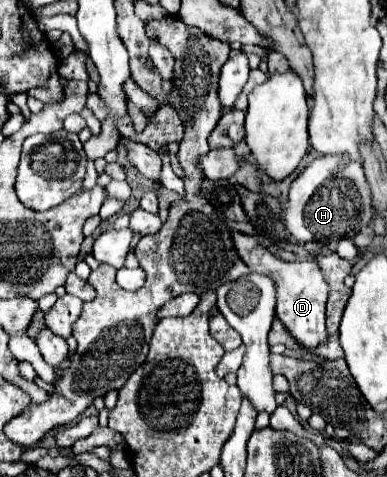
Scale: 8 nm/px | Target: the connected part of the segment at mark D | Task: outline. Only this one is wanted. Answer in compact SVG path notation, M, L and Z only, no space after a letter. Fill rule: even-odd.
M233 234L233 242L237 248L237 254L253 272L269 274L275 280L277 318L287 328L287 332L293 336L293 340L299 342L299 346L305 350L315 350L317 346L327 342L325 302L329 294L329 284L325 282L325 276L321 274L321 268L317 266L317 262L307 262L307 260L305 262L283 262L275 258L267 248L263 248L255 236Z

